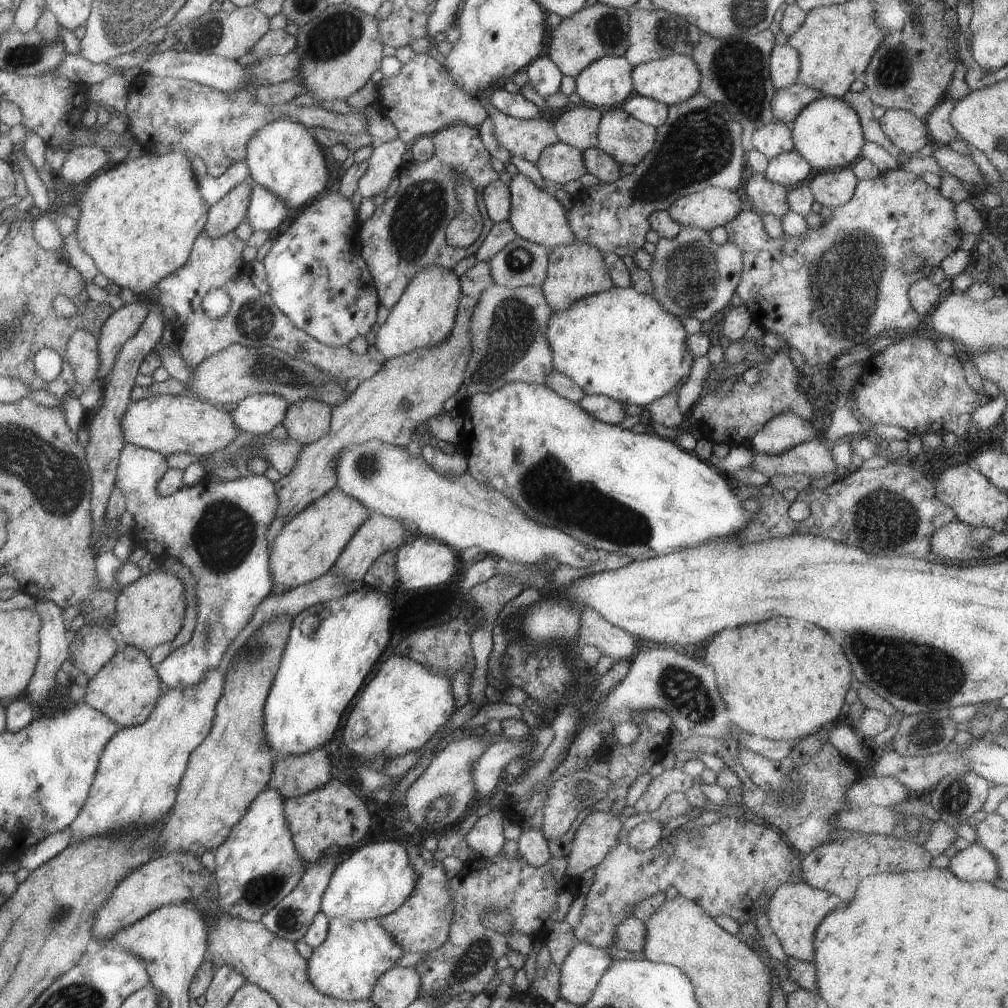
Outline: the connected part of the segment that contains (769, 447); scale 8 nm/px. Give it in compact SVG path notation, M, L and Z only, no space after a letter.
M787 412L777 414L775 418L767 420L761 429L747 443L753 452L759 454L783 454L797 446L797 444L808 442L816 433L817 424L815 421L805 422L803 418Z

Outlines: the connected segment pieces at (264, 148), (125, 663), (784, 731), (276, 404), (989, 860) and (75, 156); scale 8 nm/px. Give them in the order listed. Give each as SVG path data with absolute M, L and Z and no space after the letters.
M279 118L279 121L265 124L249 138L245 151L245 164L251 182L275 194L279 202L285 202L283 206L287 206L289 218L309 206L325 189L328 174L323 152L318 142L315 142L312 131L299 122Z
M126 645L123 649L117 649L111 660L88 680L84 687L85 696L80 701L111 718L115 725L138 726L143 724L151 714L151 710L154 710L155 702L161 696L160 683L156 670L144 652Z
M771 618L759 624L721 630L705 648L705 664L713 668L717 689L733 725L752 736L781 742L793 742L842 719L841 706L852 679L849 662L839 644L819 626L791 618Z
M256 393L239 400L229 416L237 430L259 437L282 423L287 406L278 394Z
M978 843L957 852L949 859L948 868L959 880L967 883L974 881L992 883L999 879L995 856Z
M96 145L75 146L65 152L63 165L58 169L59 179L67 184L81 184L89 180L103 165L111 161L108 154Z

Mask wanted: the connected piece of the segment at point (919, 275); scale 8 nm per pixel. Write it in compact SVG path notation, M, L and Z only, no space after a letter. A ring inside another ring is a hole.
M895 168L895 170L885 170L885 172L879 174L876 178L869 180L856 180L856 186L853 192L853 196L848 202L831 211L831 216L823 220L823 226L819 228L809 228L805 230L805 236L787 236L782 238L771 239L765 233L763 224L761 223L761 216L751 210L741 211L737 214L736 218L733 218L730 222L727 222L723 226L725 232L727 232L727 241L735 244L742 255L742 274L738 286L736 287L735 294L741 298L741 305L745 306L751 318L754 318L754 322L760 326L763 332L773 332L777 334L781 340L785 338L785 344L787 348L795 348L801 356L805 357L805 363L810 366L817 366L823 364L829 364L834 366L834 361L841 356L841 354L847 353L857 346L860 346L863 342L871 337L877 336L880 332L885 333L888 330L895 330L901 328L901 330L915 329L919 324L921 318L915 314L911 304L908 300L907 292L909 286L917 280L921 280L928 276L933 267L939 267L941 260L946 258L951 252L954 252L955 248L959 247L959 238L961 233L957 228L957 222L955 222L955 205L951 200L943 198L938 188L928 186L922 180L919 175L906 172L901 168ZM920 253L925 260L923 260L923 266L917 270L917 272L903 272L901 270L901 260L905 260L907 256L911 254Z

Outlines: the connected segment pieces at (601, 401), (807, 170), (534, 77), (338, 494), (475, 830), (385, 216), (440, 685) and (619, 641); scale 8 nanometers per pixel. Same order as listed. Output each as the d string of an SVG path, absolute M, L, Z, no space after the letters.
M584 395L575 402L581 410L595 421L607 424L619 424L625 417L625 404L601 395Z
M793 149L769 159L763 176L773 184L790 189L808 181L813 173L811 166Z
M547 56L535 58L524 69L524 72L539 96L545 98L545 96L551 96L551 94L560 90L560 81L563 75Z
M336 488L313 500L304 510L287 521L273 539L268 554L268 572L272 586L288 591L325 574L333 567L339 554L342 554L355 530L370 514L355 498L348 497Z
M492 811L478 818L472 829L464 835L467 846L485 859L500 854L506 842L503 838L503 819L500 811Z
M458 124L446 127L431 135L433 140L433 155L425 162L408 162L404 163L398 172L397 190L391 198L385 200L381 206L375 207L375 211L369 218L363 220L360 224L359 243L361 246L361 257L371 274L371 279L375 284L377 296L380 306L391 309L397 300L401 297L405 286L419 272L423 272L423 268L443 268L452 270L456 264L469 256L473 256L481 246L483 240L492 228L492 221L485 214L485 226L481 230L481 234L471 246L465 249L455 249L446 244L444 229L451 222L453 216L457 214L459 202L455 198L455 184L459 178L469 178L471 184L475 186L475 201L477 208L483 210L483 188L498 179L497 172L494 172L490 165L491 156L487 153L485 146L481 143L478 131L475 128Z
M389 656L361 690L345 720L341 742L349 754L373 758L385 752L387 758L397 758L419 750L443 727L454 710L451 680L443 670L431 672L407 656Z
M590 608L581 610L581 626L579 626L579 642L599 650L601 656L631 662L637 653L635 638L627 632L616 628L599 618Z

